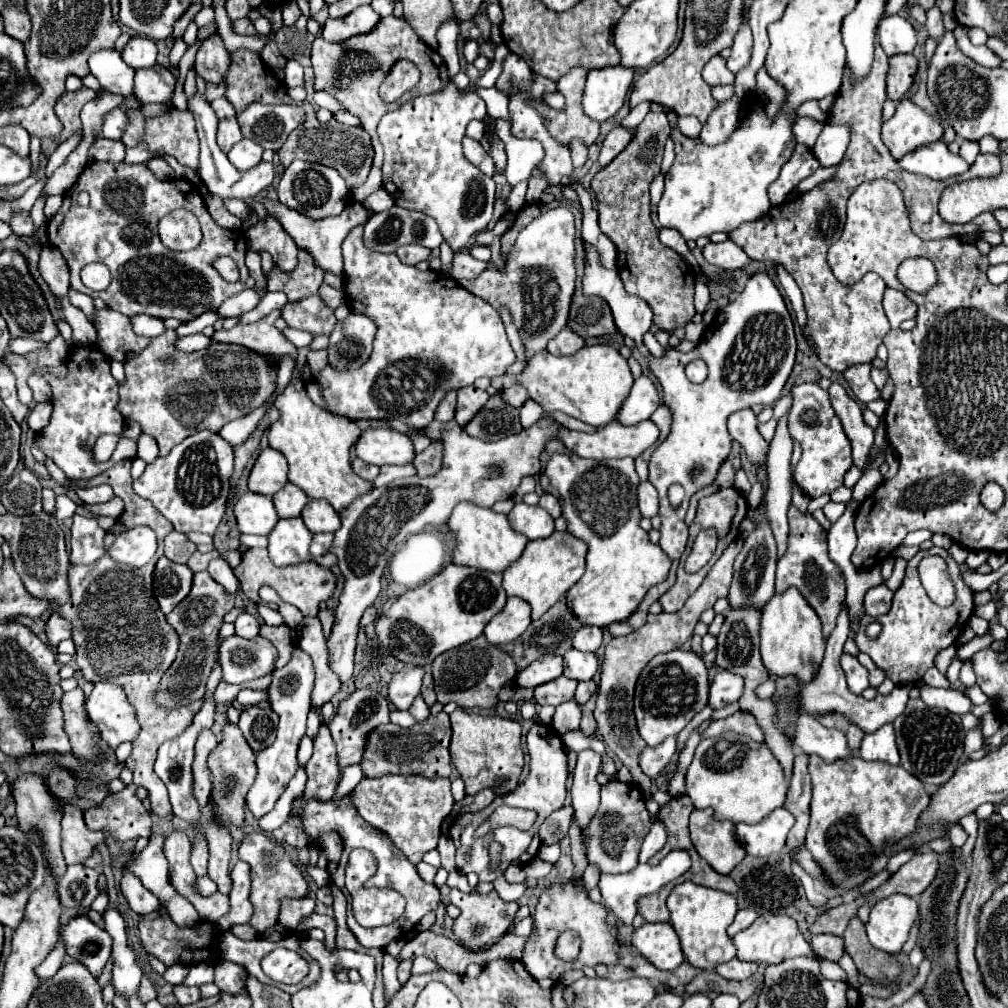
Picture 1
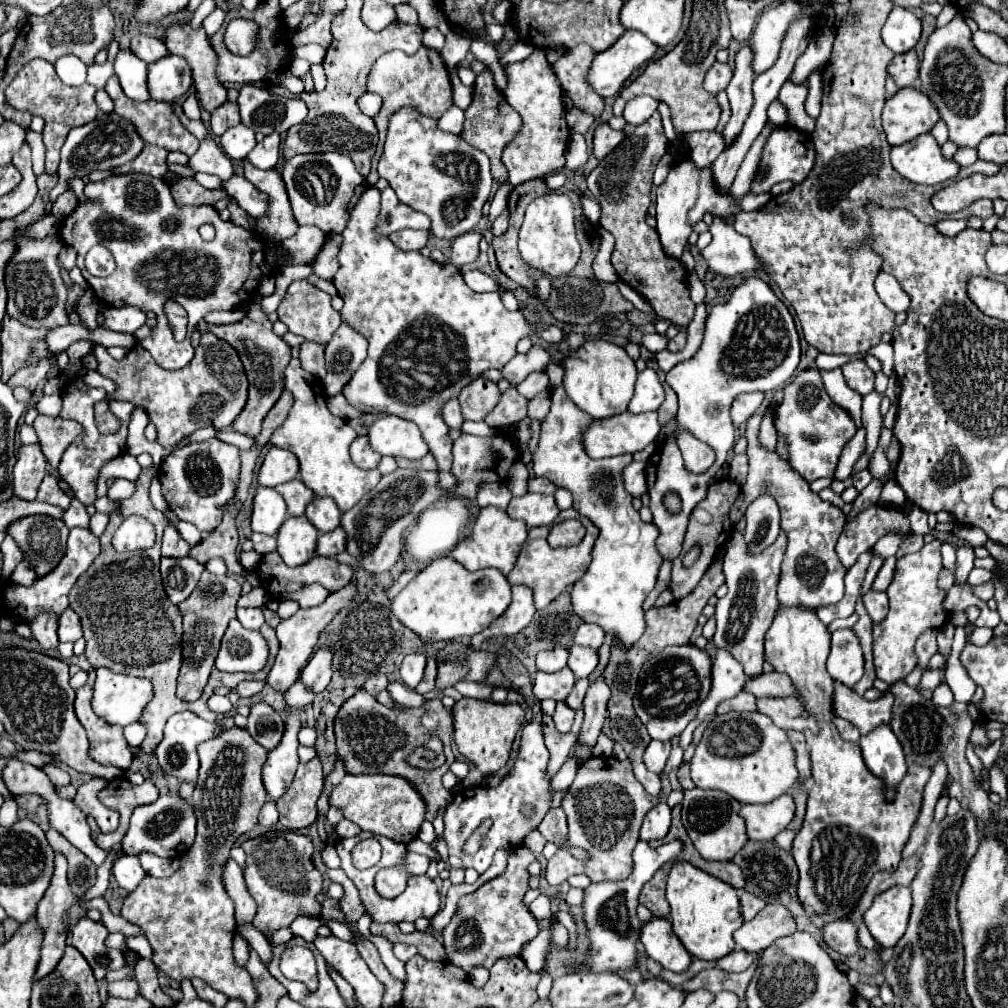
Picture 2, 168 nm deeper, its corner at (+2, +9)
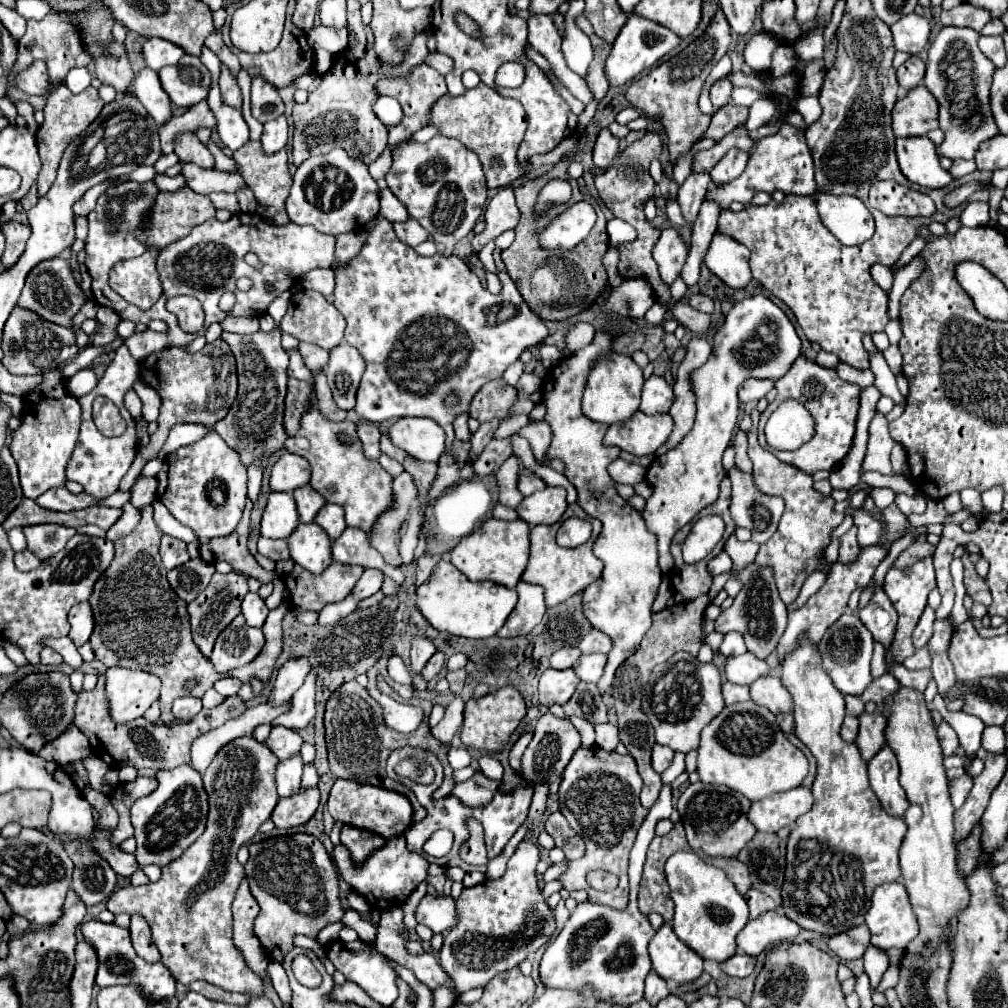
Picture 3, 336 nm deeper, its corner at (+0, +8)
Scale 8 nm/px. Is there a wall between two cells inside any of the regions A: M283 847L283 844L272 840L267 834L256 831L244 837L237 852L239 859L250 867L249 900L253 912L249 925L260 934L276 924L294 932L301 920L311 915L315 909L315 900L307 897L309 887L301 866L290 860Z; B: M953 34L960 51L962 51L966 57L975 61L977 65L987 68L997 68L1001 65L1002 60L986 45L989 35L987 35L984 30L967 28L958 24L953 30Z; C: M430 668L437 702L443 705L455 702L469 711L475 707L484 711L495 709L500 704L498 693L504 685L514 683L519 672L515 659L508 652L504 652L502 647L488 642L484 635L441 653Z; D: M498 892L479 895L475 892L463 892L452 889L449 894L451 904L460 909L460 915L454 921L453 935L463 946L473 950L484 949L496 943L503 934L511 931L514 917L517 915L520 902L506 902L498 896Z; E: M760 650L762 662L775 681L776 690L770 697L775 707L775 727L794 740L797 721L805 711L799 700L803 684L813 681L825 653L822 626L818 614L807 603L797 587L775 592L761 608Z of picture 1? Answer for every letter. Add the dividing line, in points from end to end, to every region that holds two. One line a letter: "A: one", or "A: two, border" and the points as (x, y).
A: two, border (306, 896), (283, 897), (279, 901), (278, 923)
B: two, border (967, 28), (967, 37), (972, 43), (975, 45), (985, 45)
C: one
D: one
E: two, border (772, 676), (792, 673), (803, 683)

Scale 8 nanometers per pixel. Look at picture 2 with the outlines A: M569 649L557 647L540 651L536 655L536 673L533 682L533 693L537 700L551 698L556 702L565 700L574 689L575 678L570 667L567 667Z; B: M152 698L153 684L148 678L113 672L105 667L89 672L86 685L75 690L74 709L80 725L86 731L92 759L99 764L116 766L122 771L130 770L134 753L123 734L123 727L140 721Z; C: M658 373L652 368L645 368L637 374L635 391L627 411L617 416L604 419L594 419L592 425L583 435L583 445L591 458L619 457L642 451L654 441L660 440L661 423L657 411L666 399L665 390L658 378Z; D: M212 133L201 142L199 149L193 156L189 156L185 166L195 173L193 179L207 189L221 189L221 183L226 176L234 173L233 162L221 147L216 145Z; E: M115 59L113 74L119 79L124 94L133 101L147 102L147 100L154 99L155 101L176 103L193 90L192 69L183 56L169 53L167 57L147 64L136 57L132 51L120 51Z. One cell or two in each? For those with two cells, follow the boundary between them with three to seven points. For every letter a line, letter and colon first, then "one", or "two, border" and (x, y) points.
A: two, border (566, 667), (564, 666), (552, 672), (539, 671)
B: two, border (95, 669), (96, 677), (90, 703), (91, 708), (106, 721), (119, 724), (122, 727)
C: two, border (627, 411), (635, 413), (656, 411)
D: two, border (195, 173), (210, 173), (217, 175), (223, 180)
E: two, border (149, 64), (147, 66), (146, 81), (151, 98)

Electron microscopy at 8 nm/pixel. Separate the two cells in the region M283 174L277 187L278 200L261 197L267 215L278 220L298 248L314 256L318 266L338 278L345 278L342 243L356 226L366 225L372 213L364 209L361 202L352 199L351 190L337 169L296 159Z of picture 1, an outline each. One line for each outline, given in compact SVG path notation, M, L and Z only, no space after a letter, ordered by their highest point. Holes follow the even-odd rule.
M296 159L286 167L283 174L277 187L279 203L308 218L319 220L339 215L352 200L351 190L348 190L340 172L327 165Z
M265 196L261 197L261 203L267 210L267 215L272 220L278 220L281 227L288 232L288 235L294 239L299 249L306 249L310 255L314 256L314 261L318 266L326 272L337 275L338 278L345 278L343 267L342 243L346 239L350 231L354 230L356 226L364 226L370 219L371 212L364 209L361 202L351 200L346 207L343 208L339 215L333 215L324 219L312 219L306 215L294 211L279 203L279 200L271 200Z

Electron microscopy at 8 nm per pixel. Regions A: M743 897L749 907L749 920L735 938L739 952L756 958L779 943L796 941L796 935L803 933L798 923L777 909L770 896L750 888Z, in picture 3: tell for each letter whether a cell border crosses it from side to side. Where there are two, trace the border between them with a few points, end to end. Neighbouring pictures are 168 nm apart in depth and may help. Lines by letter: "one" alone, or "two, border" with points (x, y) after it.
A: two, border (776, 909), (766, 910), (749, 920)

